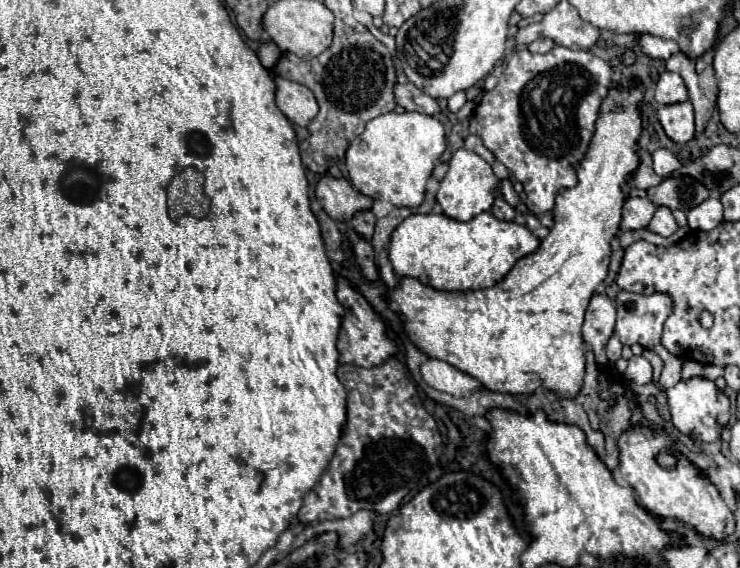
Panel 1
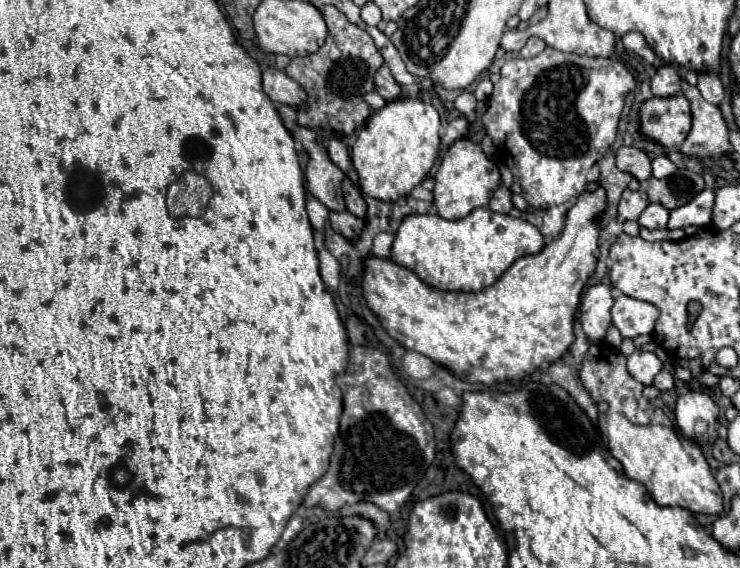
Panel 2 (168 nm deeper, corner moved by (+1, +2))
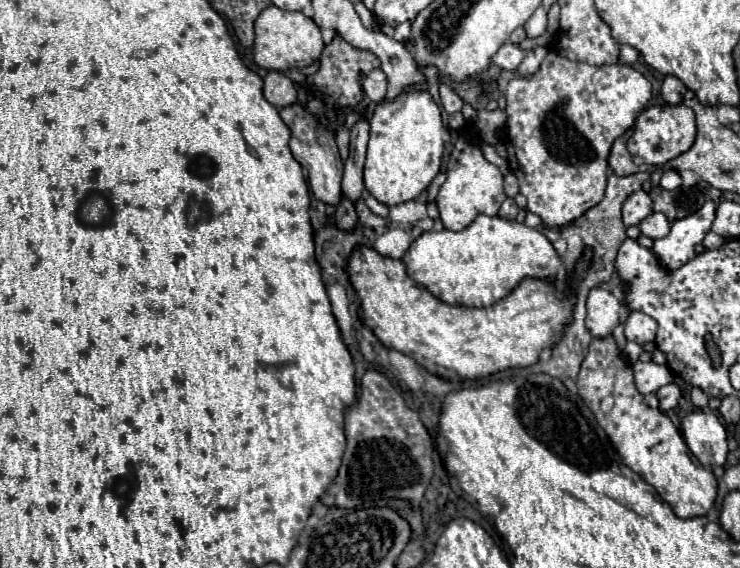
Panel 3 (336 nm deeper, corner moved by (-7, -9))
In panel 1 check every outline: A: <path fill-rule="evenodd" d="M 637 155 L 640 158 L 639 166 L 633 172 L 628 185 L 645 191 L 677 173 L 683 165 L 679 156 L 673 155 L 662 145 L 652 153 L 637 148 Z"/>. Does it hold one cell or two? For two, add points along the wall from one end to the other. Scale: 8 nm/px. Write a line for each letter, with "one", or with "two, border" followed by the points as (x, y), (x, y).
A: two, border (652, 153), (652, 168), (663, 178)

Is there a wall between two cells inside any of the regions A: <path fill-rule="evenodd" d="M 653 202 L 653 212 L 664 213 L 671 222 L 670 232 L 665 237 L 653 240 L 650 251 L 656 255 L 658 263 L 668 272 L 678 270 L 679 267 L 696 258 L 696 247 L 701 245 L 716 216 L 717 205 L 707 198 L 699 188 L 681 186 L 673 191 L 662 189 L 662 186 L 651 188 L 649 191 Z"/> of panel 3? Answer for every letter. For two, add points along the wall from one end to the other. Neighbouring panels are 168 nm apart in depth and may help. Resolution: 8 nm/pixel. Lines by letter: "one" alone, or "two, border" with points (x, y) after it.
A: two, border (706, 197), (700, 208), (687, 216), (671, 222)

